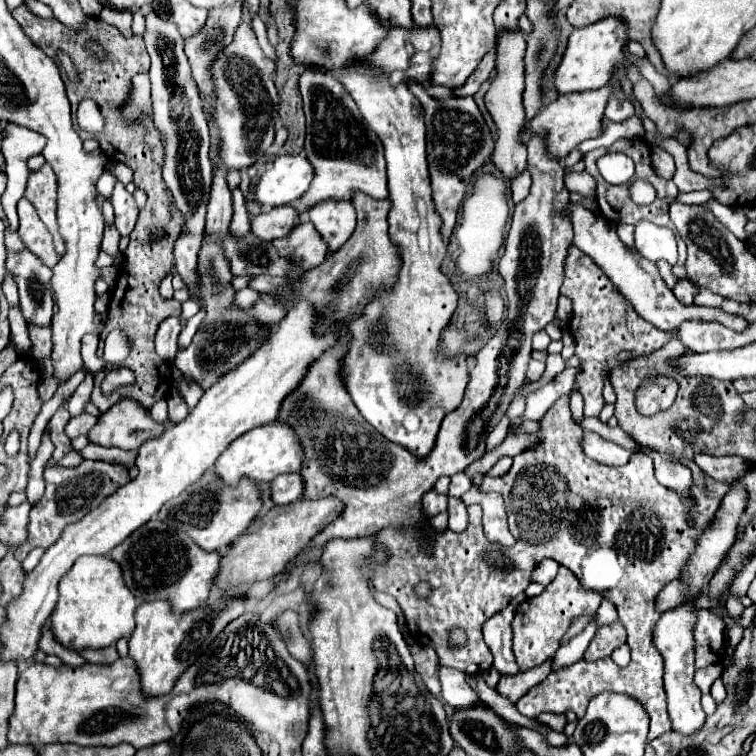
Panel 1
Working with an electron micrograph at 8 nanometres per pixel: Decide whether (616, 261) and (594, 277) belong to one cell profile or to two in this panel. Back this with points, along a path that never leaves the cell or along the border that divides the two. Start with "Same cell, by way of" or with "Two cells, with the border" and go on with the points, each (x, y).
Two cells, with the border (572, 244), (583, 251), (585, 255), (591, 257), (613, 282), (613, 285), (623, 294), (623, 297), (631, 303), (631, 307), (638, 313)

